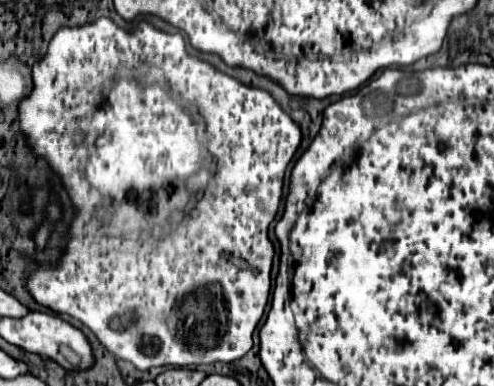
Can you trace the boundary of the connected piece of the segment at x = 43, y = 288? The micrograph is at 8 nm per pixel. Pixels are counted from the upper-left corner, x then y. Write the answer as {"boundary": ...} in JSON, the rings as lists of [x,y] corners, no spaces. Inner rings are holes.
{"boundary":[[[98,18],[94,24],[84,24],[80,28],[60,28],[48,46],[42,64],[34,66],[32,76],[34,76],[34,90],[20,104],[20,128],[28,136],[28,142],[32,144],[34,152],[48,160],[75,207],[70,242],[66,246],[66,254],[60,266],[46,268],[34,264],[32,260],[26,260],[26,268],[30,272],[28,290],[32,298],[42,306],[52,308],[58,314],[68,314],[80,320],[82,324],[86,324],[106,346],[106,350],[116,354],[120,360],[130,360],[138,370],[148,370],[152,366],[182,368],[182,366],[212,364],[212,362],[232,362],[242,358],[252,348],[252,334],[268,304],[270,268],[274,258],[274,248],[272,242],[268,240],[268,226],[274,220],[280,206],[286,166],[302,140],[300,126],[278,106],[278,102],[266,90],[248,88],[238,80],[230,78],[228,74],[218,72],[210,64],[188,56],[184,50],[184,42],[180,42],[180,36],[164,34],[146,22],[140,22],[134,32],[124,32],[114,22],[110,22],[110,18]],[[140,64],[158,66],[164,72],[168,88],[158,84],[140,86],[132,76],[120,76],[120,74],[128,74],[130,70],[136,70]],[[108,80],[112,80],[114,84],[112,90],[106,88]],[[84,118],[86,118],[84,122],[86,128],[82,130],[80,122]],[[182,306],[188,306],[188,314],[182,314],[180,310]]]}

